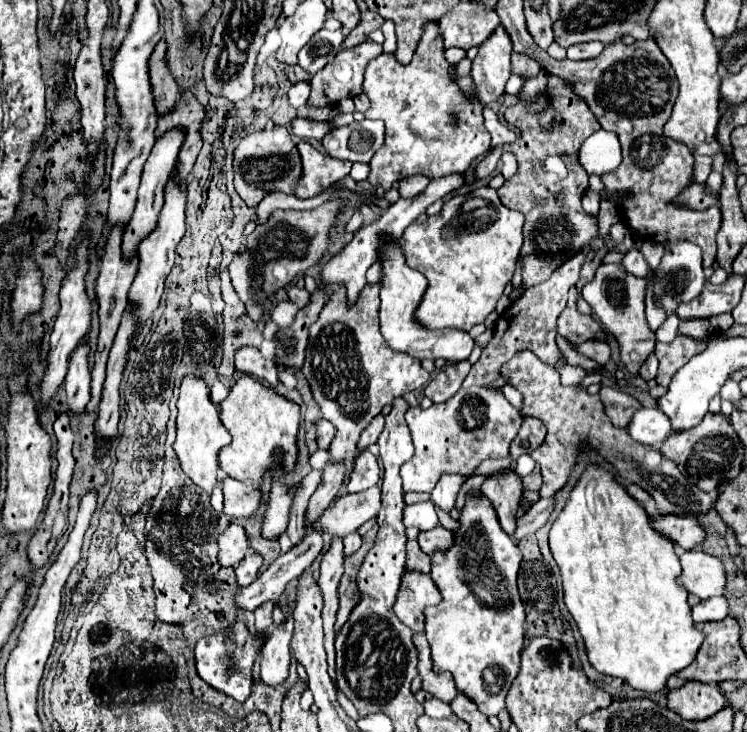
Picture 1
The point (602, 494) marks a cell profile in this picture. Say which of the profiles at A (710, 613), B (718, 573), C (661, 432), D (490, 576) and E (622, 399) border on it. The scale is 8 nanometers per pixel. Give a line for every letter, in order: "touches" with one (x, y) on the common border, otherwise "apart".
A: touches (691, 615)
B: touches (678, 576)
C: apart
D: apart
E: apart

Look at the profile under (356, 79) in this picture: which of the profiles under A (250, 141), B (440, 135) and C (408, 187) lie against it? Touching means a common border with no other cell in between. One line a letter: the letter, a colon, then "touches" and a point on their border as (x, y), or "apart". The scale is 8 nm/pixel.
A: apart
B: touches (365, 69)
C: apart

